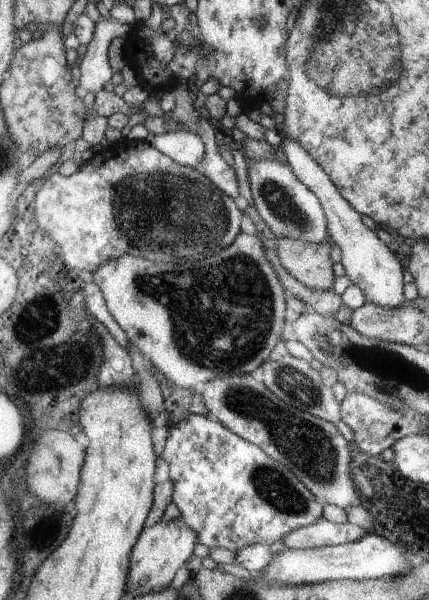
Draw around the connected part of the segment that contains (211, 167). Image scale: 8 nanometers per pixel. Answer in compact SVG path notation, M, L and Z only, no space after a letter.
M200 118L197 123L197 135L204 143L205 155L196 170L212 181L226 195L233 198L239 197L238 177L236 177L233 167L227 165L219 153L220 135L218 131L212 129L212 125L206 119Z

